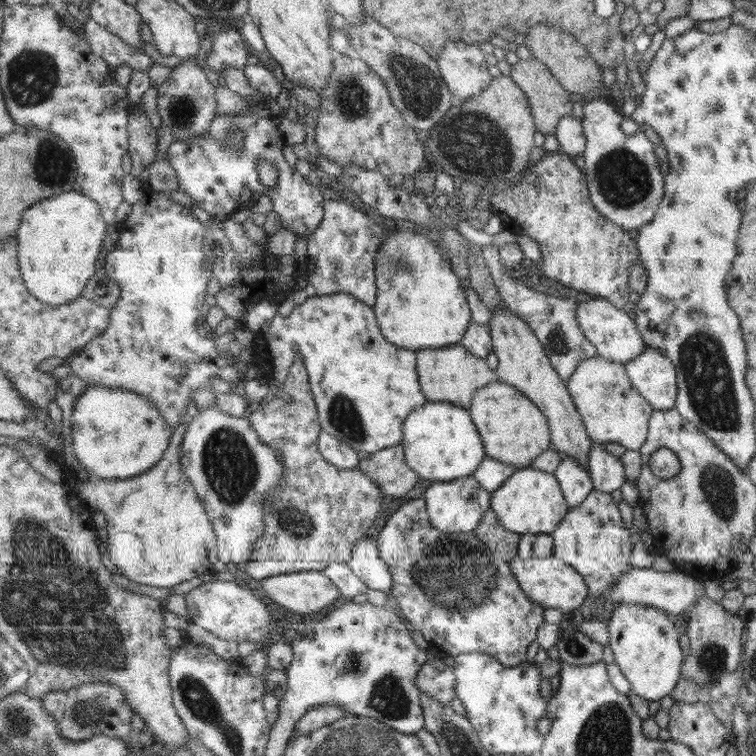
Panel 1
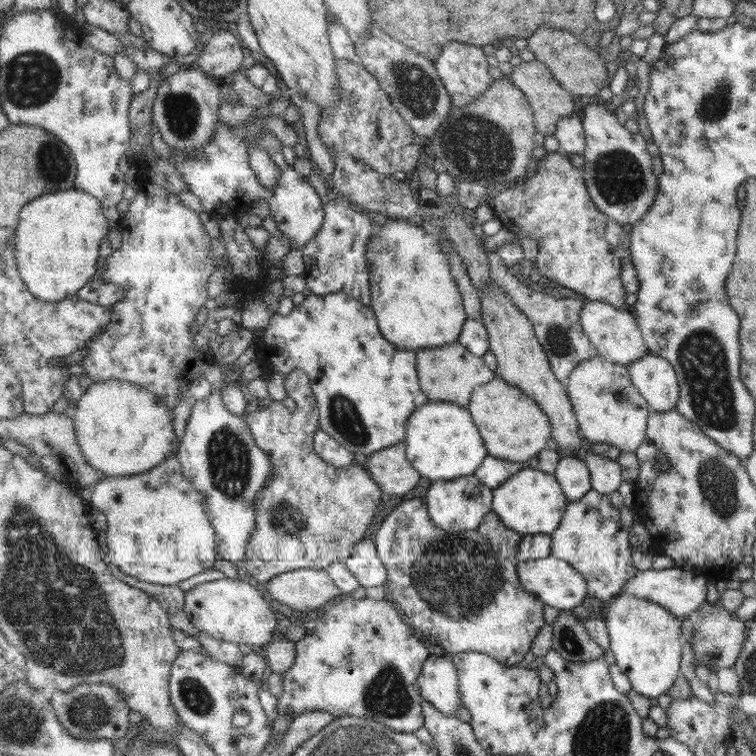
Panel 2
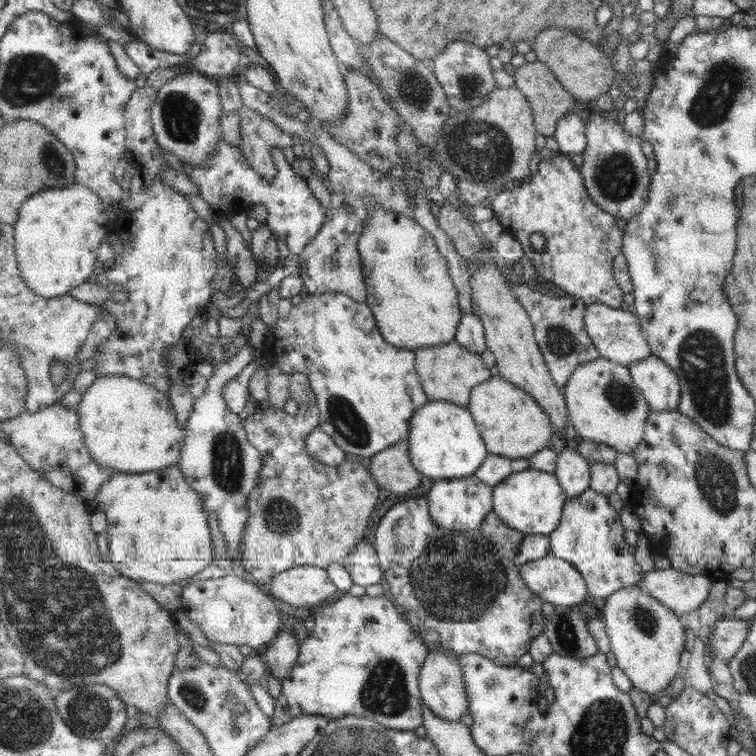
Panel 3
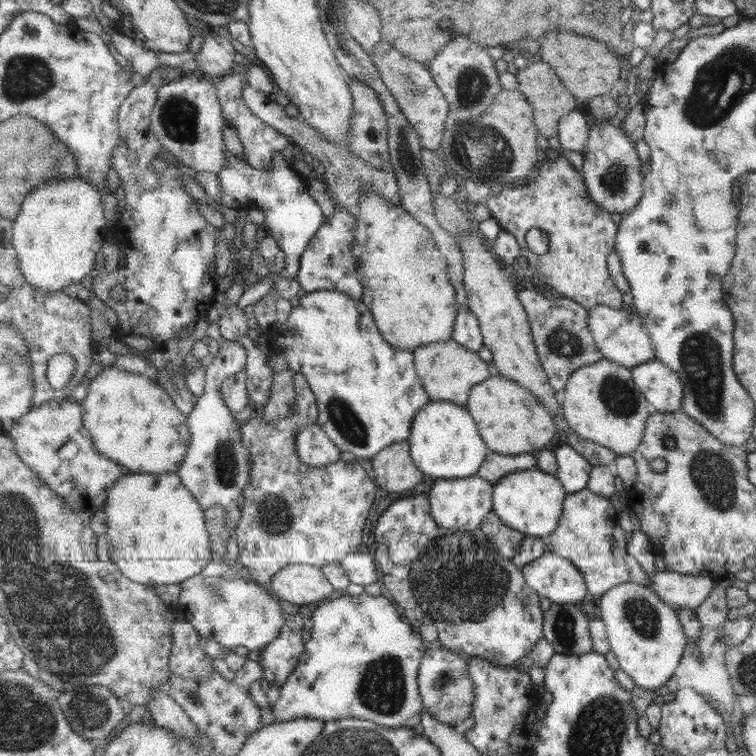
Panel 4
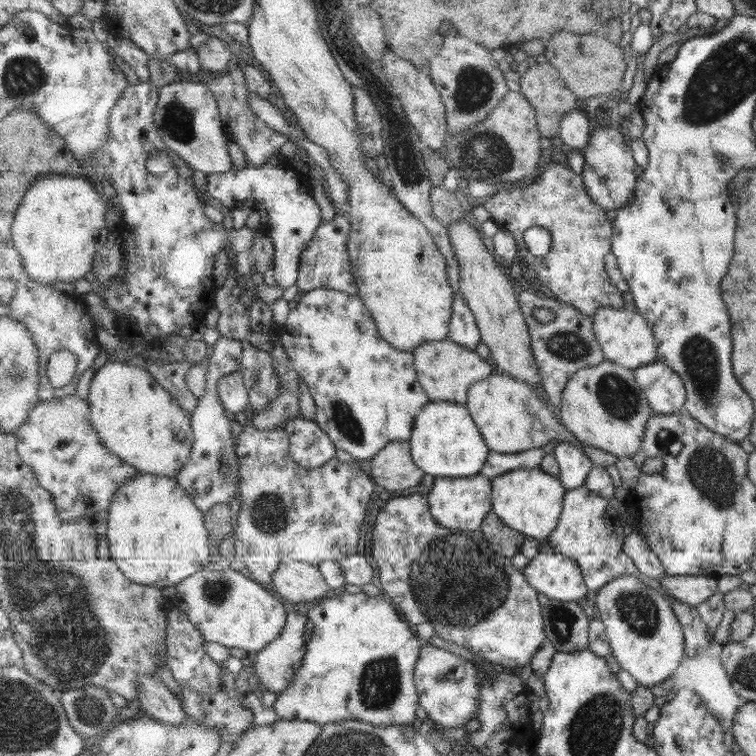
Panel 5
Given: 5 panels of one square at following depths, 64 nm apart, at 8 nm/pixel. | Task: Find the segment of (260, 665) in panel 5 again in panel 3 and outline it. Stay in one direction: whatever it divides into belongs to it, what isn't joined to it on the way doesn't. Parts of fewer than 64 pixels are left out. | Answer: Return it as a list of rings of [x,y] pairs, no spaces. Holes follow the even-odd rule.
[[[289,624],[283,626],[279,635],[262,650],[262,655],[268,666],[268,674],[283,680],[296,666],[300,658],[300,643],[295,634],[289,630]]]

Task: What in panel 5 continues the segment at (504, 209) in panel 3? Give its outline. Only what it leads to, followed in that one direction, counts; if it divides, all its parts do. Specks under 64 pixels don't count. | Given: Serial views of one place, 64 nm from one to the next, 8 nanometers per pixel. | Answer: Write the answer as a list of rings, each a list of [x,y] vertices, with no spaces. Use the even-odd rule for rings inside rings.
[[[550,160],[544,171],[533,180],[531,186],[503,192],[503,203],[501,203],[501,192],[499,194],[495,192],[481,203],[500,228],[513,233],[518,243],[519,255],[526,259],[527,272],[534,274],[543,285],[555,294],[555,298],[575,305],[577,309],[581,309],[581,312],[592,318],[601,307],[624,308],[623,292],[617,290],[617,286],[609,280],[607,270],[605,270],[605,256],[612,252],[614,220],[609,218],[606,209],[598,205],[592,196],[589,196],[584,177],[573,170],[568,163]],[[531,226],[543,226],[553,234],[551,253],[547,256],[538,257],[528,250],[527,244],[524,242],[524,234]]]

